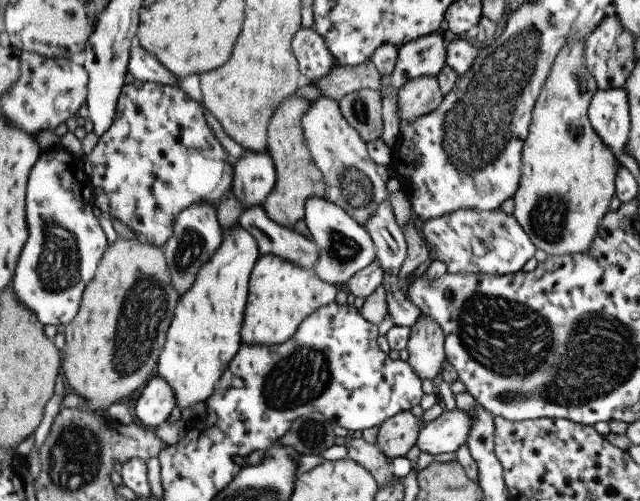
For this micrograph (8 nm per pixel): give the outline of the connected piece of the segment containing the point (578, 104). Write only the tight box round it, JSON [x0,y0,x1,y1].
[511,41,619,256]

